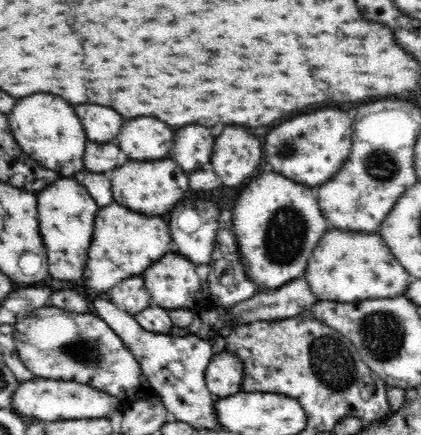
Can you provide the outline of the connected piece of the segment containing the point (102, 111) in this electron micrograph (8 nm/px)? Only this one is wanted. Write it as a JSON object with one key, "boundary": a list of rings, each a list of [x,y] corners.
{"boundary":[[[82,104],[76,106],[76,114],[92,142],[110,142],[122,128],[122,116],[106,106]]]}

